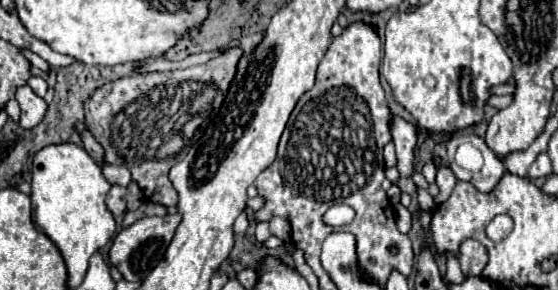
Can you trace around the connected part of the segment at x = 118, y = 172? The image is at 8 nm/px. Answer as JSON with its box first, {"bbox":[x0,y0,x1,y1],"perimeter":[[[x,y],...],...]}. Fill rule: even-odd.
{"bbox":[103,165,131,187],"perimeter":[[[103,165],[103,175],[107,177],[109,183],[113,185],[123,185],[127,187],[131,183],[131,173],[123,165]]]}

